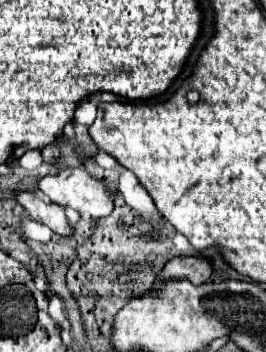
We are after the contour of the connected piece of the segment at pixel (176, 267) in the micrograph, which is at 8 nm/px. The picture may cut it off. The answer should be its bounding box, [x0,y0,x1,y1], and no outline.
[159,256,211,286]

